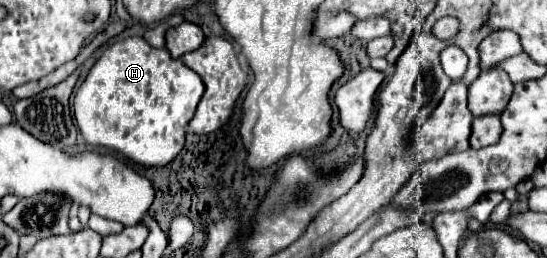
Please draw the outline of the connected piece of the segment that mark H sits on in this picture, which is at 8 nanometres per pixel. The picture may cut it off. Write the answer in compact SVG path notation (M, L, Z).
M131 36L111 44L93 64L79 92L73 112L85 144L107 148L141 166L167 166L185 146L185 128L203 96L203 80L179 58L171 58L167 48L153 48L141 36Z

